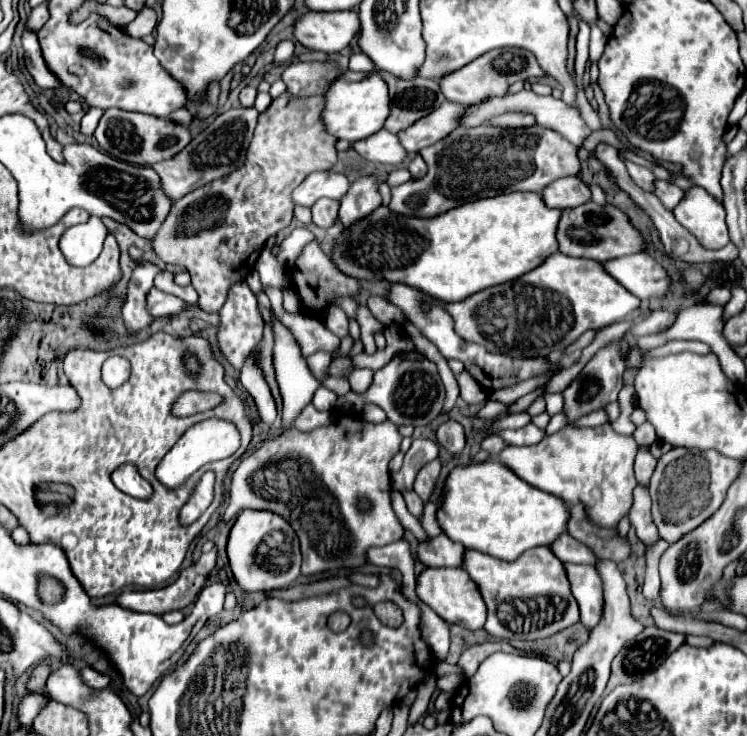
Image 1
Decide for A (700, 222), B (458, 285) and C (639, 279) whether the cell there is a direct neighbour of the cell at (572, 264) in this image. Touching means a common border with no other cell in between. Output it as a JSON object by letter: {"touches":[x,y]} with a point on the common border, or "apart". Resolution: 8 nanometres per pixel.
{"A":"apart","B":{"touches":[500,283]},"C":{"touches":[618,282]}}

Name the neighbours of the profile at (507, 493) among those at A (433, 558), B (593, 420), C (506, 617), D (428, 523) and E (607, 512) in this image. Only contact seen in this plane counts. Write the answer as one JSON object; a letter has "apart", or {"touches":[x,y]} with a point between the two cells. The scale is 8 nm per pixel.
{"A":{"touches":[454,541]},"B":"apart","C":{"touches":[505,559]},"D":{"touches":[437,522]},"E":{"touches":[532,485]}}

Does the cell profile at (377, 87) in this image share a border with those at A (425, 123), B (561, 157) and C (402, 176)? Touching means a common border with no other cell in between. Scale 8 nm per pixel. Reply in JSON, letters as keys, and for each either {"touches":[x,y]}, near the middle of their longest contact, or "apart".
{"A":"apart","B":"apart","C":"apart"}

